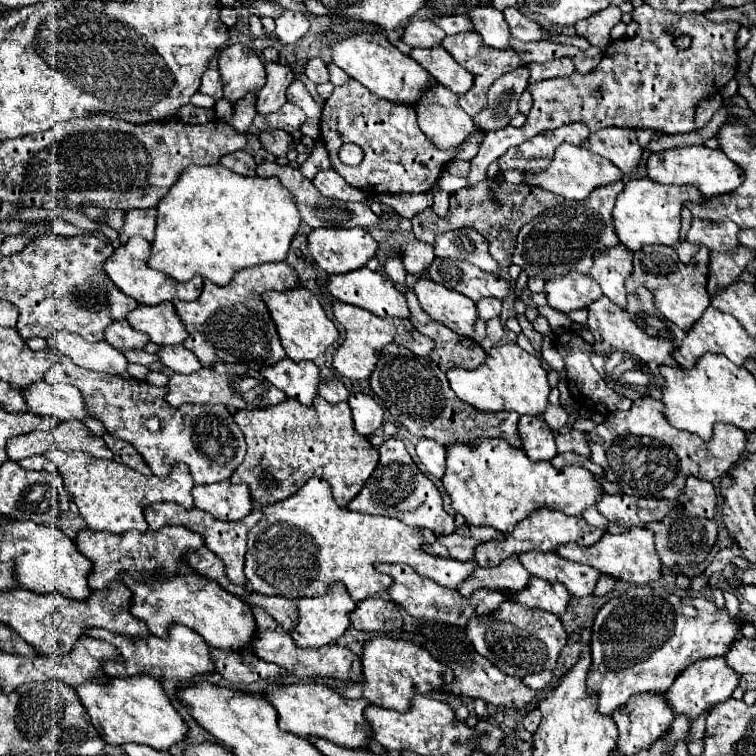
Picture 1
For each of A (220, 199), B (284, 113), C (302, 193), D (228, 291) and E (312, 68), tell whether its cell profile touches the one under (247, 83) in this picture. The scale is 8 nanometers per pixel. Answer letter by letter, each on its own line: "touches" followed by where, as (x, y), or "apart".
A: apart
B: apart
C: apart
D: apart
E: apart

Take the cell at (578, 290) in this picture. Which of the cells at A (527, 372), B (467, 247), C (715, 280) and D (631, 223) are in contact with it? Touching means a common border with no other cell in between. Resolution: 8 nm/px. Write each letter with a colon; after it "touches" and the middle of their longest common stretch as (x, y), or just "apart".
A: apart
B: apart
C: apart
D: apart

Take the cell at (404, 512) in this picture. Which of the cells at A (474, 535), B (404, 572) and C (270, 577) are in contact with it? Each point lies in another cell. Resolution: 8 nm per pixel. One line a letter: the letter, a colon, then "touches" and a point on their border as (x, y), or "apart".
A: touches (447, 534)
B: apart
C: touches (379, 515)

